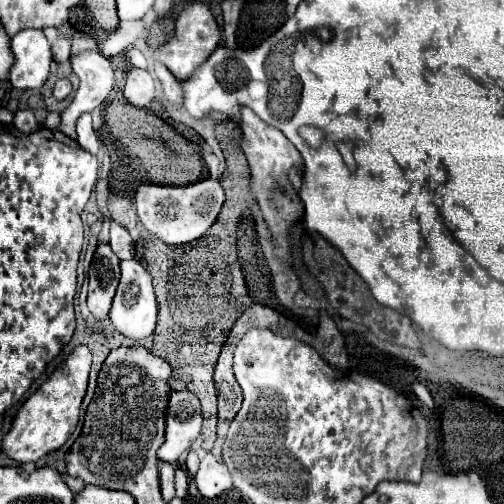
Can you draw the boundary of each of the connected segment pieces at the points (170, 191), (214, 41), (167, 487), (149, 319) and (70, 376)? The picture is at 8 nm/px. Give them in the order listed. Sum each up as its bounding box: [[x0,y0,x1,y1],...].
[[134,180,224,246],[156,2,220,78],[158,462,176,502],[110,260,158,340],[2,346,92,464]]

